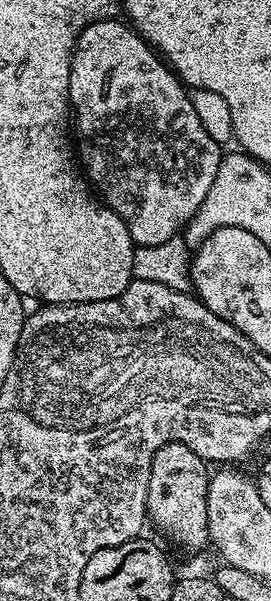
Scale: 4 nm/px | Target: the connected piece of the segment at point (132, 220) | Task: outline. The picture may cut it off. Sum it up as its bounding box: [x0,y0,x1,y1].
[69,19,221,246]

